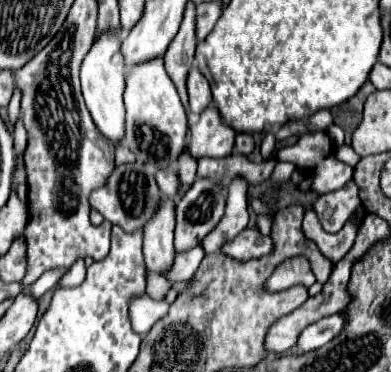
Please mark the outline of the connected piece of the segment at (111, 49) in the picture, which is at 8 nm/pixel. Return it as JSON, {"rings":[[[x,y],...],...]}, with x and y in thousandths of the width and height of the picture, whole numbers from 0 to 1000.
{"rings":[[[304,81],[263,91],[228,134],[207,172],[207,237],[217,280],[233,301],[233,317],[269,376],[279,376],[289,392],[315,382],[315,323],[320,323],[320,290],[315,290],[315,237],[320,237],[320,183],[315,183],[315,151],[304,140]]]}

